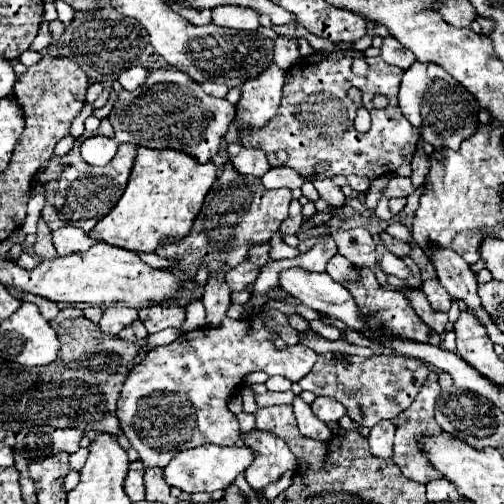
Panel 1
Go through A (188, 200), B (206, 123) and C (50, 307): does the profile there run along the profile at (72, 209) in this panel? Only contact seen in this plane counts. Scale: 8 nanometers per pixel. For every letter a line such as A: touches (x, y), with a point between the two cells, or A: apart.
A: touches (121, 195)
B: touches (128, 143)
C: apart

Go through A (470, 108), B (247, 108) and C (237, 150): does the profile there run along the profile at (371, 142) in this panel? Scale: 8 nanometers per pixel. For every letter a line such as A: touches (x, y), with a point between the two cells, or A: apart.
A: touches (401, 109)
B: touches (278, 108)
C: touches (261, 150)

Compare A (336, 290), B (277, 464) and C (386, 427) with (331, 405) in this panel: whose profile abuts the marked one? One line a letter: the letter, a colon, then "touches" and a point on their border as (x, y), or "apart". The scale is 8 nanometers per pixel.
A: apart
B: apart
C: apart

